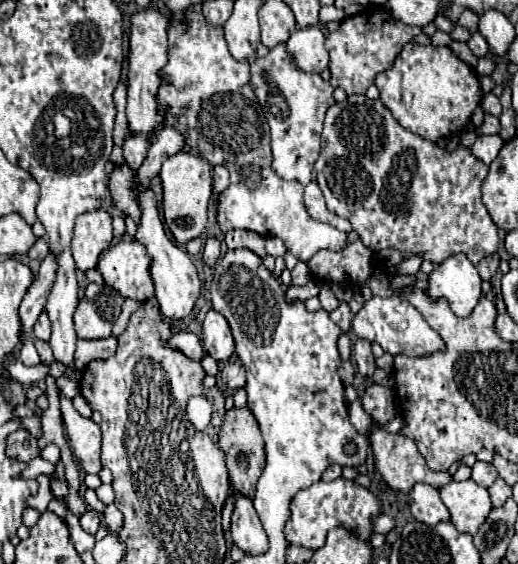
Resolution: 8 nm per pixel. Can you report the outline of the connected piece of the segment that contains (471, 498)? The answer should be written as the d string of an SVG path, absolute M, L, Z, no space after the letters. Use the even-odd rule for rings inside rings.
M472 479L462 483L450 481L440 489L440 497L450 511L450 521L454 527L470 535L478 531L492 509L488 491L476 485Z

